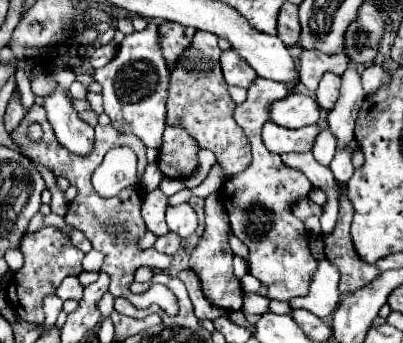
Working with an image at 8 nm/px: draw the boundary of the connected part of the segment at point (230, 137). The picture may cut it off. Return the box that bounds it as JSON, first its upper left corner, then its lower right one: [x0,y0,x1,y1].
[166,31,252,179]

